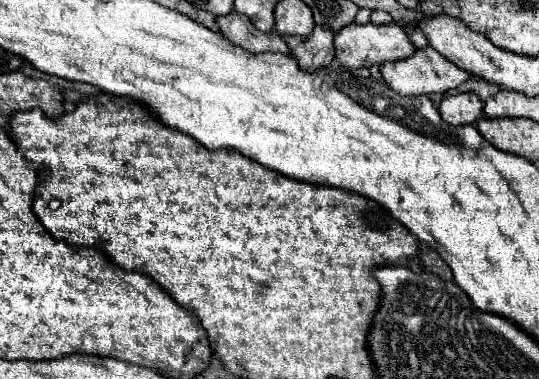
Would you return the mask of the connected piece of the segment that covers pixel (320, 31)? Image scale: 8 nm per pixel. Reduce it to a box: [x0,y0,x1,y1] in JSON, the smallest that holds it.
[282,26,334,72]

